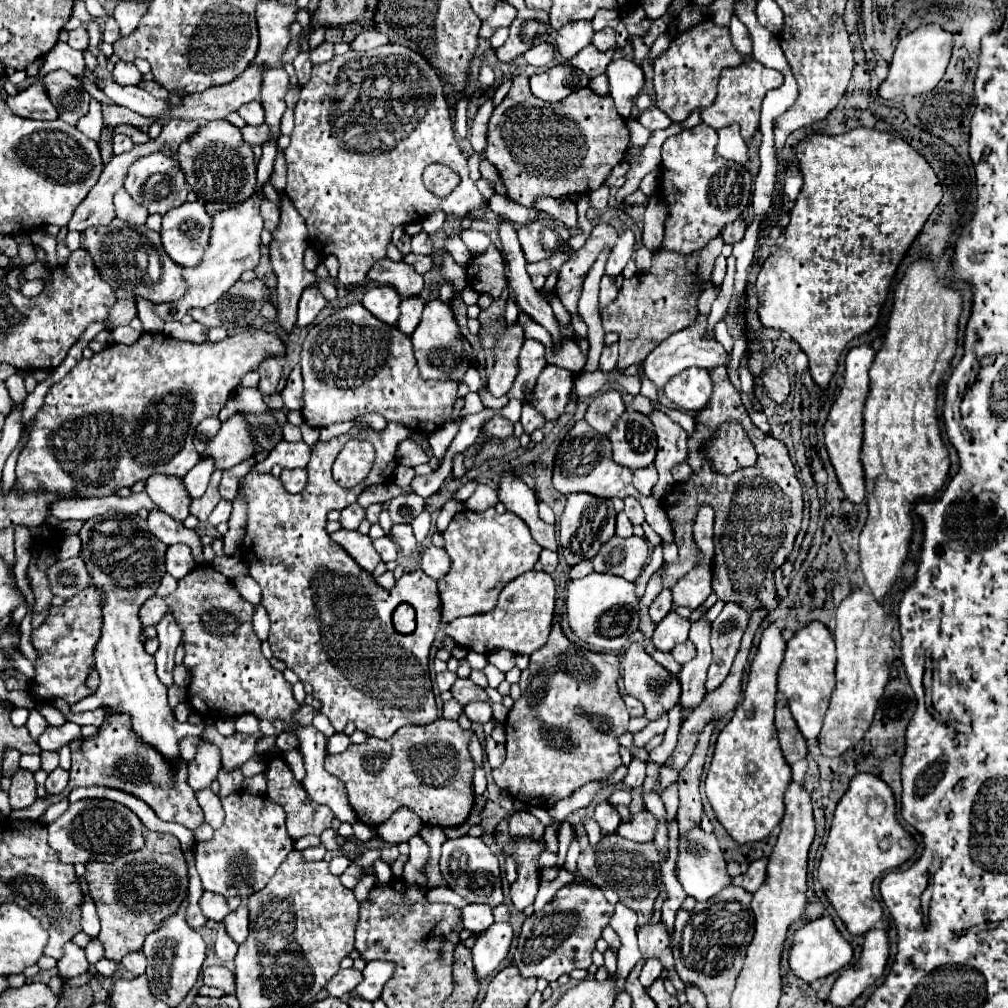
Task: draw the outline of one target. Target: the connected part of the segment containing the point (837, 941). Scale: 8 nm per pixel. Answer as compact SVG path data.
M830 916L816 918L796 930L794 934L794 946L790 952L790 968L796 976L800 976L806 982L814 982L818 978L826 978L834 974L836 970L844 968L852 960L852 946L844 940L844 936L834 926L834 920Z

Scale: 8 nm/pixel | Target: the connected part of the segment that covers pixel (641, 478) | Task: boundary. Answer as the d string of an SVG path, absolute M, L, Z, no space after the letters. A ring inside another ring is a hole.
M646 466L646 468L638 468L634 470L634 478L632 484L636 486L636 490L644 496L650 496L652 486L658 482L658 472L654 466Z

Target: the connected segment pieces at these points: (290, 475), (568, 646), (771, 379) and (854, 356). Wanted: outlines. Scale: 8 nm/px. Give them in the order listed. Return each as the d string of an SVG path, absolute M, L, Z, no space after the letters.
M282 470L280 474L280 480L284 484L284 488L290 492L290 494L296 494L296 492L302 492L304 486L306 486L306 470Z
M558 620L552 624L546 646L530 656L530 666L522 670L520 688L522 696L506 718L506 760L502 766L492 770L492 778L498 788L508 790L512 798L540 808L552 808L558 800L568 798L580 786L592 780L608 778L616 768L622 766L618 738L628 732L628 710L620 698L618 680L620 660L614 654L598 654L580 648L570 642L562 632Z
M784 362L774 364L772 370L766 376L762 376L762 386L770 394L770 398L778 404L782 404L788 398L790 382L788 382L788 370L786 370Z
M860 344L848 352L844 384L824 424L826 450L830 454L830 462L836 470L840 486L850 502L862 502L866 498L866 482L864 482L864 466L860 462L860 450L862 450L862 438L864 438L864 426L862 426L864 424L864 402L870 392L868 372L872 368L874 358L876 358L876 350L870 344Z

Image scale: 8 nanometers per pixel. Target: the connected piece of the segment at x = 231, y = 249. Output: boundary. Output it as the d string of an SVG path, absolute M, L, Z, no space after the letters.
M260 190L260 192L252 194L248 200L244 200L242 204L232 206L214 216L210 246L208 246L200 266L186 268L186 282L190 282L190 290L186 292L186 298L182 298L180 302L164 302L164 304L156 306L156 314L164 322L182 320L186 316L188 308L204 308L204 306L216 302L222 294L226 294L240 280L242 272L254 270L258 266L260 246L262 246L260 234L264 230L264 222L262 222L262 214L260 214L262 200L264 200L264 192Z

